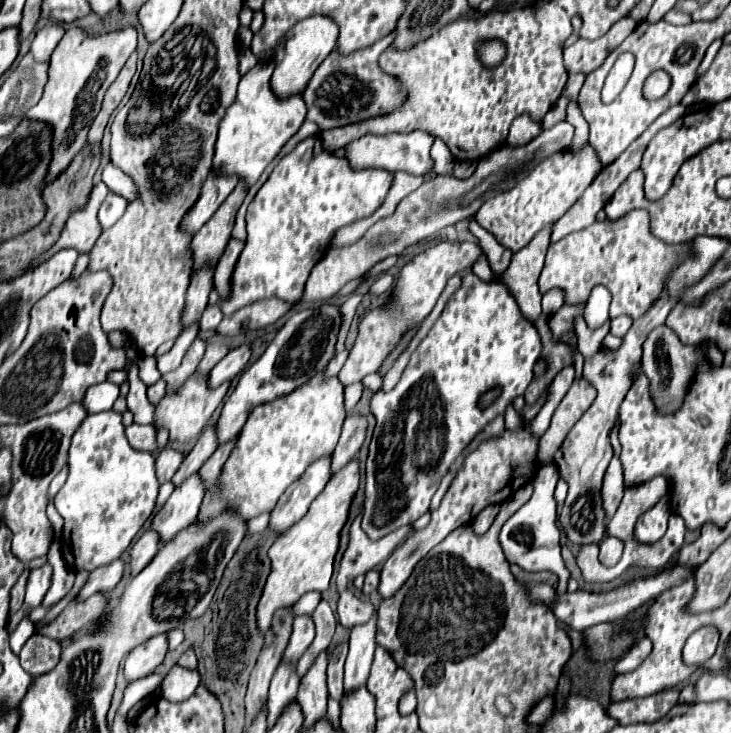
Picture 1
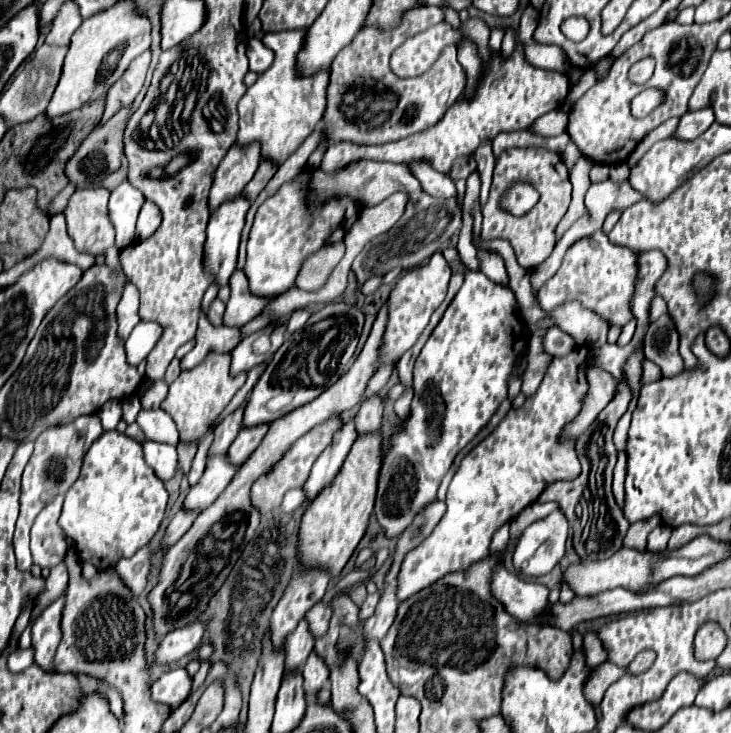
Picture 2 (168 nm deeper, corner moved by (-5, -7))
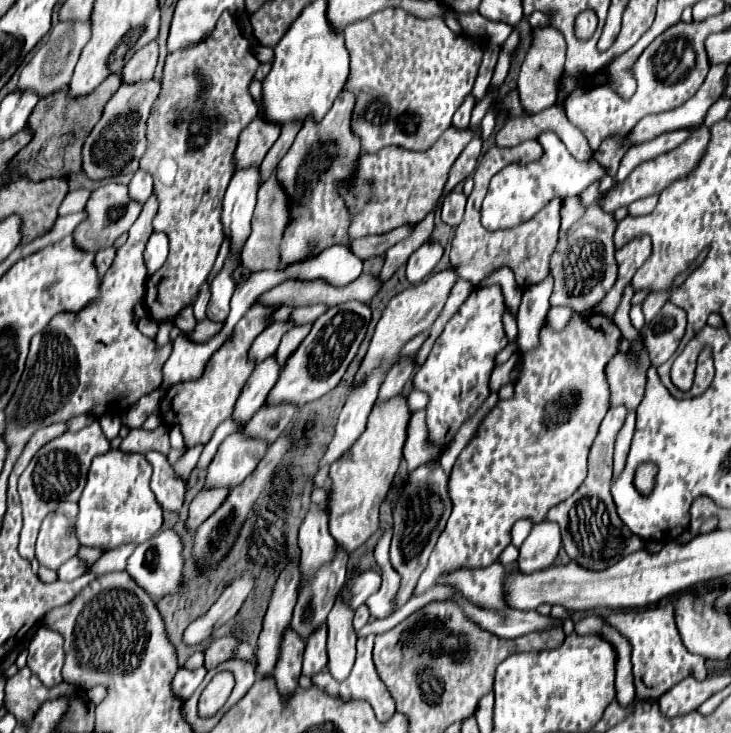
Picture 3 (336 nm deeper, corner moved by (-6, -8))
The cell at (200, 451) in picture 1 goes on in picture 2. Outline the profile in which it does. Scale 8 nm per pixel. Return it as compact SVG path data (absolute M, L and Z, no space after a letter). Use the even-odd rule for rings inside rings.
M240 404L232 414L228 414L214 430L214 442L210 448L210 456L212 454L222 454L230 448L230 444L234 442L234 438L238 436L240 428L242 428L242 414L244 414L244 404Z

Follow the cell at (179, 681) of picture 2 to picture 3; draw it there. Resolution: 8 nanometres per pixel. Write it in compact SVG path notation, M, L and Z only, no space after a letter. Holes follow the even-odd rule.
M179 667L179 671L177 671L175 677L173 677L173 683L171 683L171 685L173 685L173 693L175 693L181 701L187 701L187 699L195 693L195 689L199 687L199 683L203 681L205 673L207 673L205 667L195 669L195 671L189 671L189 669Z

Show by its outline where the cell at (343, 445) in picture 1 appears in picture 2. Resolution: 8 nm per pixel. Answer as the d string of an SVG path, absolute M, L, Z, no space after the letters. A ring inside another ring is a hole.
M374 394L368 400L364 400L358 414L356 414L356 418L354 418L358 434L368 434L368 432L380 430L382 410L384 410L384 400L380 396Z

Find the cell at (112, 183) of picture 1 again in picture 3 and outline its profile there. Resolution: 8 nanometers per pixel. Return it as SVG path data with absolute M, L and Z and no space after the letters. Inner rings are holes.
M153 233L145 245L145 265L149 275L155 273L167 259L167 251L169 251L169 243L167 243L167 235L165 233Z

